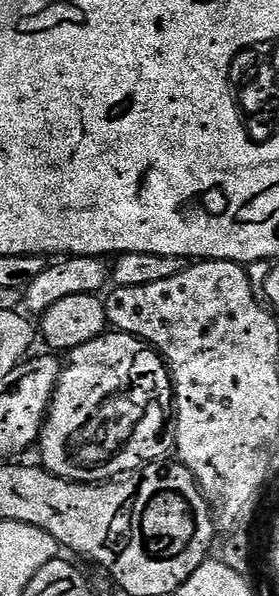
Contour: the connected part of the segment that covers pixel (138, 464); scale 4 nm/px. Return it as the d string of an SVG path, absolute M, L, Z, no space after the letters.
M107 331L94 341L84 343L80 347L69 350L70 362L65 362L62 374L58 380L58 386L54 389L54 399L50 402L50 411L46 422L42 424L42 435L40 438L40 450L42 449L41 464L49 471L62 477L65 481L81 481L83 483L105 483L121 478L123 475L136 473L153 461L161 461L167 456L166 453L175 448L174 444L174 383L170 380L170 370L165 361L162 360L161 353L157 349L149 346L138 337L133 337L131 333L120 333L117 331Z

